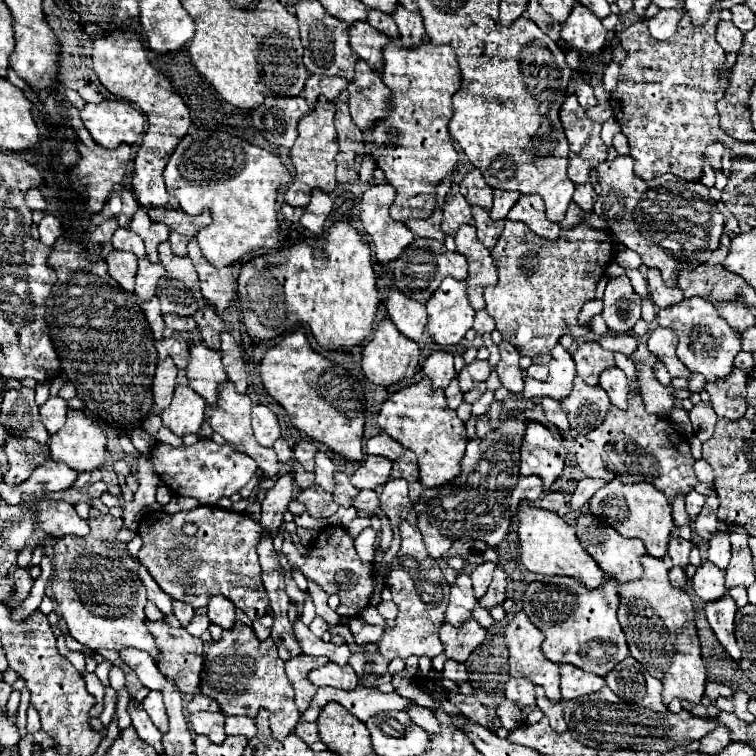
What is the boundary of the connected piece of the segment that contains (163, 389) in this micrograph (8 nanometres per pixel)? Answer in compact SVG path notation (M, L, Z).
M166 358L164 362L160 362L156 366L154 382L152 382L152 396L154 396L154 406L158 410L164 410L174 396L176 372L178 372L178 368L176 368L174 360L170 360L170 358Z

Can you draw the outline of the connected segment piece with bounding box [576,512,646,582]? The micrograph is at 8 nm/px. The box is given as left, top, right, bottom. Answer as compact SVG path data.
M584 512L576 518L576 536L584 546L584 550L594 558L594 562L602 568L606 576L614 576L618 582L630 582L638 578L642 574L642 566L638 566L638 558L646 554L644 544L640 540L630 540L620 536L610 526L596 526L596 524L602 524L602 522L598 522L598 518L592 516L592 512Z

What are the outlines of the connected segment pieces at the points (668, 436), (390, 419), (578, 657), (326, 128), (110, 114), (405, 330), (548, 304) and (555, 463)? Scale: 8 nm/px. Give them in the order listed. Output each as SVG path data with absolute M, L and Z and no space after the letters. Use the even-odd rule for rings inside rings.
M630 394L628 410L610 406L606 420L596 430L578 436L576 458L580 470L590 478L604 478L606 482L614 478L622 482L648 482L664 492L669 501L676 494L692 492L698 484L688 442L682 442L670 420L646 414L640 394Z
M424 378L418 384L412 384L392 394L378 414L378 426L390 438L394 438L418 456L420 482L426 488L448 484L460 474L460 462L468 442L464 422L456 416L456 410L448 408L444 400L444 392L432 390L430 380Z
M554 578L562 586L532 582L528 584L522 604L530 622L542 630L546 640L542 642L544 656L554 664L572 664L584 672L606 676L610 668L622 662L630 652L624 638L624 632L618 624L618 582L606 578L606 584L594 592L582 588L576 580Z
M324 96L318 100L316 108L306 114L298 124L298 140L290 150L290 158L294 164L294 180L284 192L284 200L294 208L304 208L310 200L310 192L314 188L322 192L332 192L336 188L336 154L338 154L338 138L334 128L334 104Z
M102 100L98 104L86 104L80 110L80 120L94 142L104 148L136 144L144 132L142 112L124 100Z
M390 290L386 308L388 308L390 320L396 324L398 332L402 332L406 338L410 338L418 344L432 342L430 334L426 332L428 316L426 316L424 304L410 300L408 296L402 296L402 292Z
M506 220L502 236L492 250L494 266L498 272L498 284L484 290L486 310L496 320L496 330L502 334L506 342L516 346L520 356L532 358L534 364L548 364L550 350L556 346L560 336L570 334L572 338L586 336L590 332L588 324L578 322L578 314L588 300L596 298L596 284L602 278L602 270L614 260L614 236L608 230L596 230L588 222L578 222L571 230L562 231L558 240L546 240L534 234L522 222ZM526 282L534 282L540 288L526 288Z
M528 422L520 454L520 474L542 478L544 490L550 490L564 468L566 450L562 448L562 442L556 440L546 426Z

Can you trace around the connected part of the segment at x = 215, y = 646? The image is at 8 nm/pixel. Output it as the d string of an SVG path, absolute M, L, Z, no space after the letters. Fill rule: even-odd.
M240 620L234 622L234 628L223 630L218 642L206 646L204 666L200 672L200 692L216 700L226 716L256 718L260 708L270 710L270 730L276 740L284 740L292 734L300 720L300 712L294 704L294 690L286 678L284 662L278 660L274 640L268 638L260 642L254 636L254 630L244 626Z

